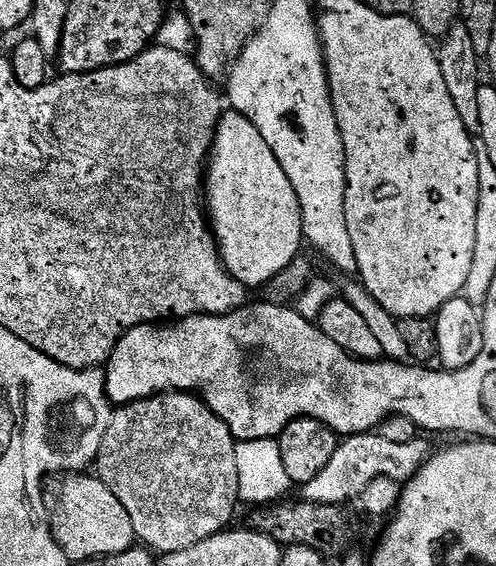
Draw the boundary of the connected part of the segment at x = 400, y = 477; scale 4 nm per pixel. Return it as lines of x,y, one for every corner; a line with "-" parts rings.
380,432
359,433
349,435
338,444
335,455
331,455
331,463
311,479
303,487
304,500
315,505
344,506
344,501
360,498
367,483
378,479
388,479
404,483
419,472
422,465
429,460
431,448
424,439
407,443
391,443
391,439
383,439

